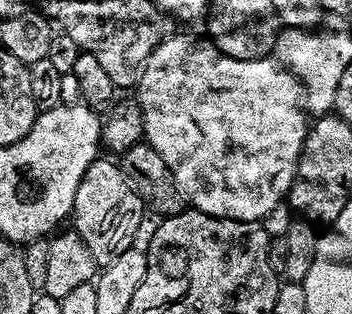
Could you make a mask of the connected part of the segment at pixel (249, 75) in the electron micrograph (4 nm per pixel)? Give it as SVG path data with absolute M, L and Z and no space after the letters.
M177 34L167 36L166 40L160 42L160 46L156 46L154 53L142 65L142 70L138 73L136 81L136 93L138 92L136 103L138 109L142 111L142 135L145 143L164 158L164 163L172 172L172 178L180 190L183 201L193 211L203 212L216 218L261 222L270 211L275 210L278 204L287 199L294 181L296 166L306 141L308 127L308 113L304 107L304 89L297 76L294 76L287 68L282 67L273 59L241 60L240 58L232 58L221 52L210 39L199 36L177 36Z

